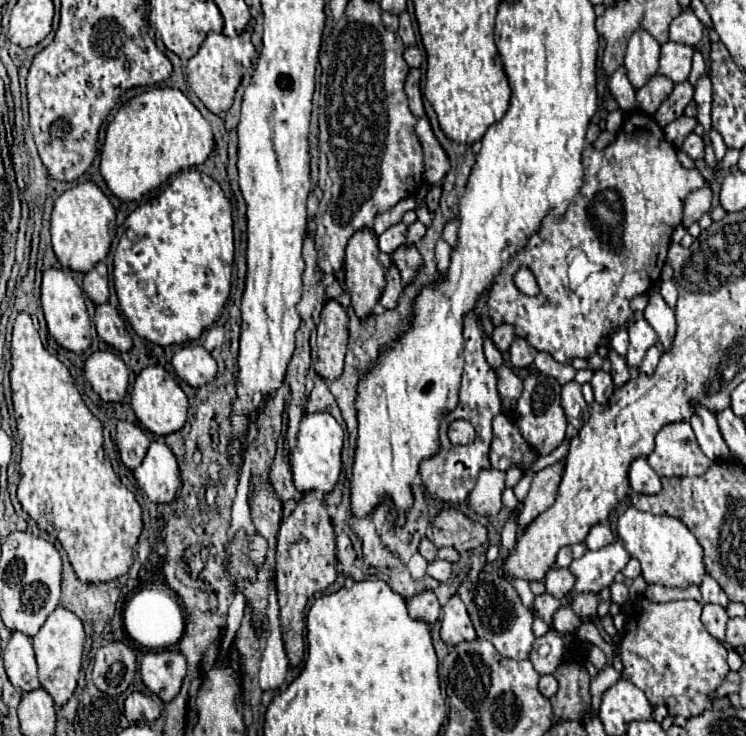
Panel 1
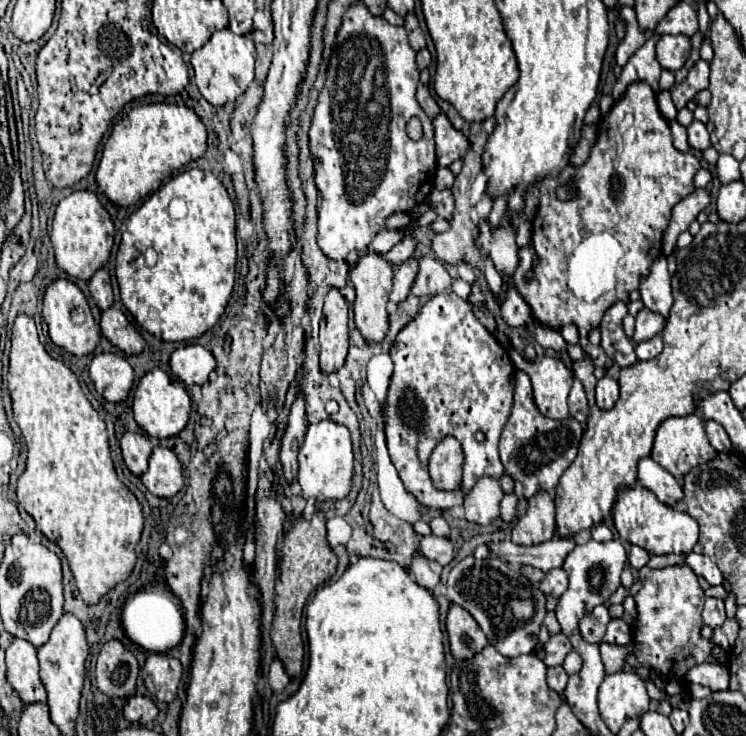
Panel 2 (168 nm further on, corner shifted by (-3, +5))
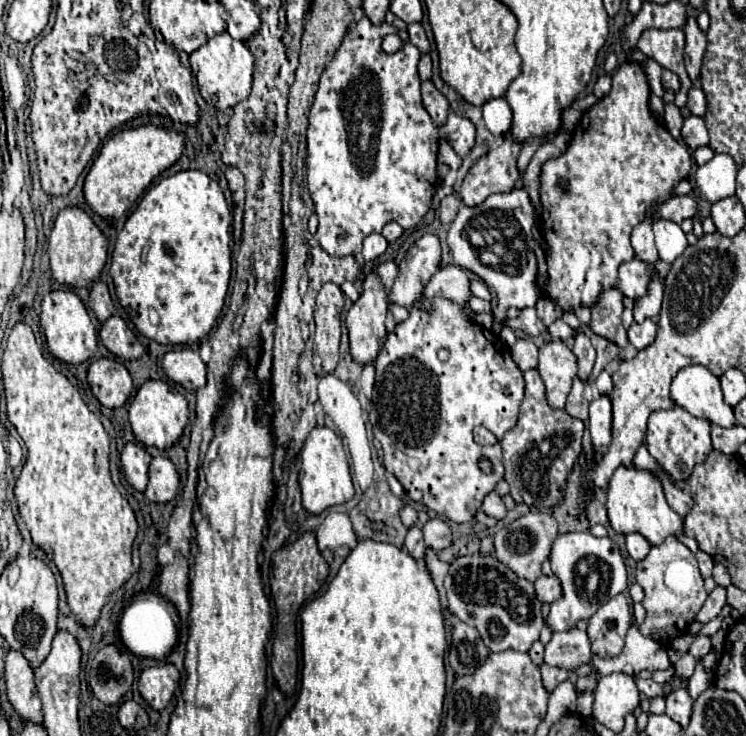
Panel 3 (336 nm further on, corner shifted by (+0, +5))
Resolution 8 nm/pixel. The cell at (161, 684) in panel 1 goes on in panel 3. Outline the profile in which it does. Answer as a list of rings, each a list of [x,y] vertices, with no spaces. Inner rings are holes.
[[[173,664],[145,668],[139,676],[139,692],[151,708],[163,710],[169,704],[179,678],[179,670]]]

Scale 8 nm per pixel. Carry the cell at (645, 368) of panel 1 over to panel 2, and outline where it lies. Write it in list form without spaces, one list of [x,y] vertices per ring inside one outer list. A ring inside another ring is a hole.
[[[654,336],[650,340],[644,340],[644,342],[636,344],[638,360],[650,360],[650,358],[658,356],[660,352],[662,352],[662,338],[660,336]]]

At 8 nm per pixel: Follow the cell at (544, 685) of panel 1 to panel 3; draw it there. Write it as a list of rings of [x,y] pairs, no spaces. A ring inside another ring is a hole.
[[[541,664],[541,676],[543,676],[543,686],[553,692],[561,682],[565,682],[569,678],[569,672],[563,668],[555,668],[549,664]]]

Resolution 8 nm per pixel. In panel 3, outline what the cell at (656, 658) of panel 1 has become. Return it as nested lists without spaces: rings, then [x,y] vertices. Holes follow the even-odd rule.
[[[669,536],[661,546],[651,546],[647,558],[637,562],[635,578],[645,592],[641,604],[647,612],[643,624],[639,626],[639,632],[665,646],[671,646],[677,636],[687,632],[687,626],[695,620],[707,598],[695,556],[675,536]]]

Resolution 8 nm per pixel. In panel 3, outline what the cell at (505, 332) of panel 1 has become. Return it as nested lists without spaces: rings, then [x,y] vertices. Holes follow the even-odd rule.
[[[515,188],[507,194],[491,194],[483,204],[475,208],[461,208],[453,224],[449,226],[449,248],[453,252],[455,262],[461,268],[467,268],[481,276],[489,288],[497,294],[497,306],[492,309],[492,331],[499,335],[503,322],[507,318],[507,308],[513,306],[523,310],[527,306],[535,306],[539,300],[539,288],[535,288],[535,242],[531,238],[531,228],[535,226],[535,216],[531,212],[531,200],[527,200],[527,192],[523,188]],[[491,258],[491,260],[489,260]],[[507,260],[507,274],[503,274],[501,266]]]

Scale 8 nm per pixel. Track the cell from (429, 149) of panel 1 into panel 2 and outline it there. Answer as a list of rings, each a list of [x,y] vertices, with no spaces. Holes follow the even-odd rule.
[[[446,114],[434,118],[434,140],[436,140],[436,160],[438,166],[450,166],[454,160],[468,152],[468,138],[456,130]]]

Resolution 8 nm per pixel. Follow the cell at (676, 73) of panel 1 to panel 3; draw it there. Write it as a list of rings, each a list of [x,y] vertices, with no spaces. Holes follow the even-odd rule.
[[[647,30],[639,38],[637,48],[645,56],[649,56],[657,64],[661,64],[663,68],[669,68],[671,72],[675,72],[679,76],[681,88],[679,88],[679,92],[675,96],[675,104],[679,108],[683,108],[685,102],[687,102],[687,92],[691,88],[691,80],[689,80],[689,76],[685,72],[685,64],[683,64],[685,34],[681,30],[667,30],[667,32]]]

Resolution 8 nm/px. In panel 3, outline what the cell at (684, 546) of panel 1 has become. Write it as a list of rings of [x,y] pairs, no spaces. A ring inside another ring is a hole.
[[[617,468],[607,488],[607,514],[609,524],[617,534],[641,534],[651,546],[659,546],[667,536],[683,532],[683,518],[667,504],[663,488],[651,472],[635,468]]]

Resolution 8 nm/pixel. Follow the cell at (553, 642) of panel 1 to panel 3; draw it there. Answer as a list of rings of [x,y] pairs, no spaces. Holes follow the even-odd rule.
[[[573,628],[571,632],[555,632],[545,646],[545,662],[549,666],[559,666],[573,670],[581,664],[591,662],[591,642],[587,632]]]

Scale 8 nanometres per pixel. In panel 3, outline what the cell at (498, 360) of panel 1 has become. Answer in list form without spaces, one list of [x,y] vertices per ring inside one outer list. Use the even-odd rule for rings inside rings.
[[[503,138],[503,144],[485,154],[465,176],[461,184],[461,200],[467,206],[479,206],[487,200],[487,196],[497,192],[511,192],[519,172],[517,172],[517,156],[521,146]]]

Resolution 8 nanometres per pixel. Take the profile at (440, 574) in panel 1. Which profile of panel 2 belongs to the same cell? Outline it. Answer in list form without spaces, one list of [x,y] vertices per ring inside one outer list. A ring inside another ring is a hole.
[[[436,534],[420,538],[420,552],[426,558],[436,560],[442,566],[450,564],[450,560],[454,558],[454,546],[452,546],[452,542],[448,538],[442,538],[442,536],[436,536]]]

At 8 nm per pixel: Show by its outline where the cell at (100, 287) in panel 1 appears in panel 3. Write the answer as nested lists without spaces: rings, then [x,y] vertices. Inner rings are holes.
[[[101,280],[93,282],[93,286],[91,286],[91,296],[89,296],[89,306],[93,308],[95,316],[97,316],[101,322],[107,320],[107,318],[113,314],[115,306],[113,306],[113,300],[111,300],[111,296],[109,296],[109,288],[107,288],[105,282],[101,282]]]

